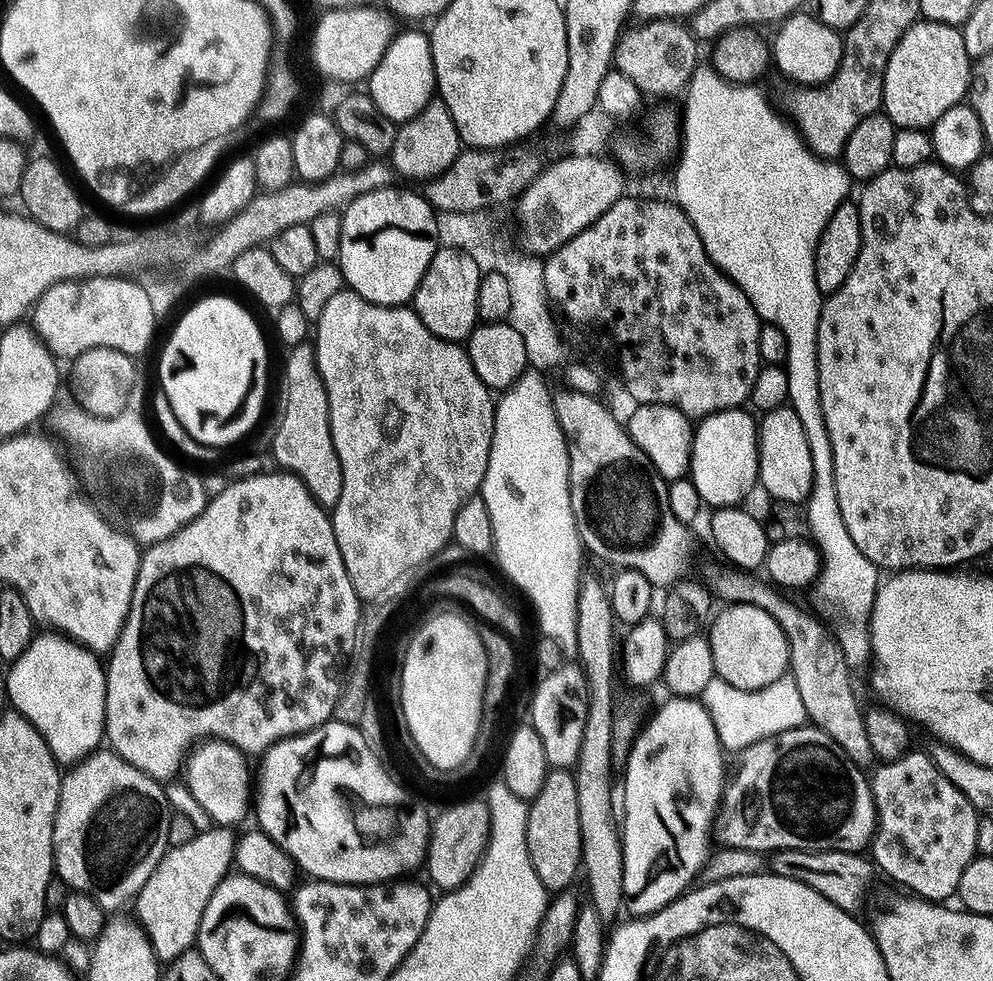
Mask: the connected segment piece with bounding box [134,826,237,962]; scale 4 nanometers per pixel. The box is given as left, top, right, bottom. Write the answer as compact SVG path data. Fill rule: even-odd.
M213 826L205 832L197 832L196 836L190 838L190 842L184 843L183 846L169 847L164 857L158 862L154 874L146 878L146 886L142 886L142 890L136 895L134 901L134 907L136 907L134 916L147 934L157 961L167 962L178 958L178 954L189 951L195 945L198 926L202 922L202 910L206 902L210 902L210 894L214 894L218 882L222 882L233 867L236 837L237 833L228 826Z

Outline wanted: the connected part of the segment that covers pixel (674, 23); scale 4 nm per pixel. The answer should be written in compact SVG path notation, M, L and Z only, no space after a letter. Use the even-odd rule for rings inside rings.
M676 18L645 20L636 22L633 28L628 26L621 31L612 63L616 70L634 82L645 97L676 95L679 97L687 89L688 83L692 81L692 75L697 70L696 47L698 41L687 23Z

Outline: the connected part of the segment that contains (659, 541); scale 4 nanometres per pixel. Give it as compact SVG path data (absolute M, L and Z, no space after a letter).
M561 387L553 391L553 410L558 426L568 447L568 485L570 506L574 510L574 522L578 526L580 543L589 553L600 560L613 564L613 569L629 568L646 574L653 586L667 586L689 575L688 563L692 560L692 536L689 525L674 518L668 497L669 481L657 474L652 463L638 450L628 436L627 427L616 421L615 416L604 406L602 399L574 389Z

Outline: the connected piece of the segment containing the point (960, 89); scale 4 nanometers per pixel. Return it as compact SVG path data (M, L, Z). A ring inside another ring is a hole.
M921 19L912 24L906 34L902 34L898 46L894 46L890 54L890 62L886 62L882 111L891 118L897 128L931 129L932 125L938 122L938 118L946 114L946 110L950 110L967 97L972 65L973 61L966 54L964 33L959 27Z

